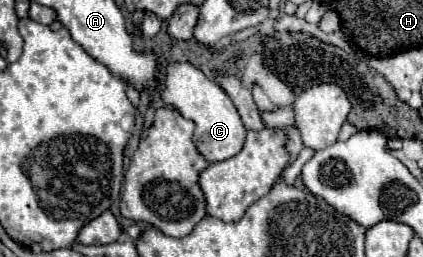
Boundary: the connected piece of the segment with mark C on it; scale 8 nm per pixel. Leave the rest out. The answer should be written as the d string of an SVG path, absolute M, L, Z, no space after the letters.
M191 63L167 65L163 79L165 79L163 89L161 89L163 101L177 107L185 119L195 121L197 127L195 127L193 141L195 141L197 149L201 151L201 155L209 163L225 161L243 149L247 129L243 127L241 117L239 117L233 101L227 97L227 93L215 81L209 81Z

